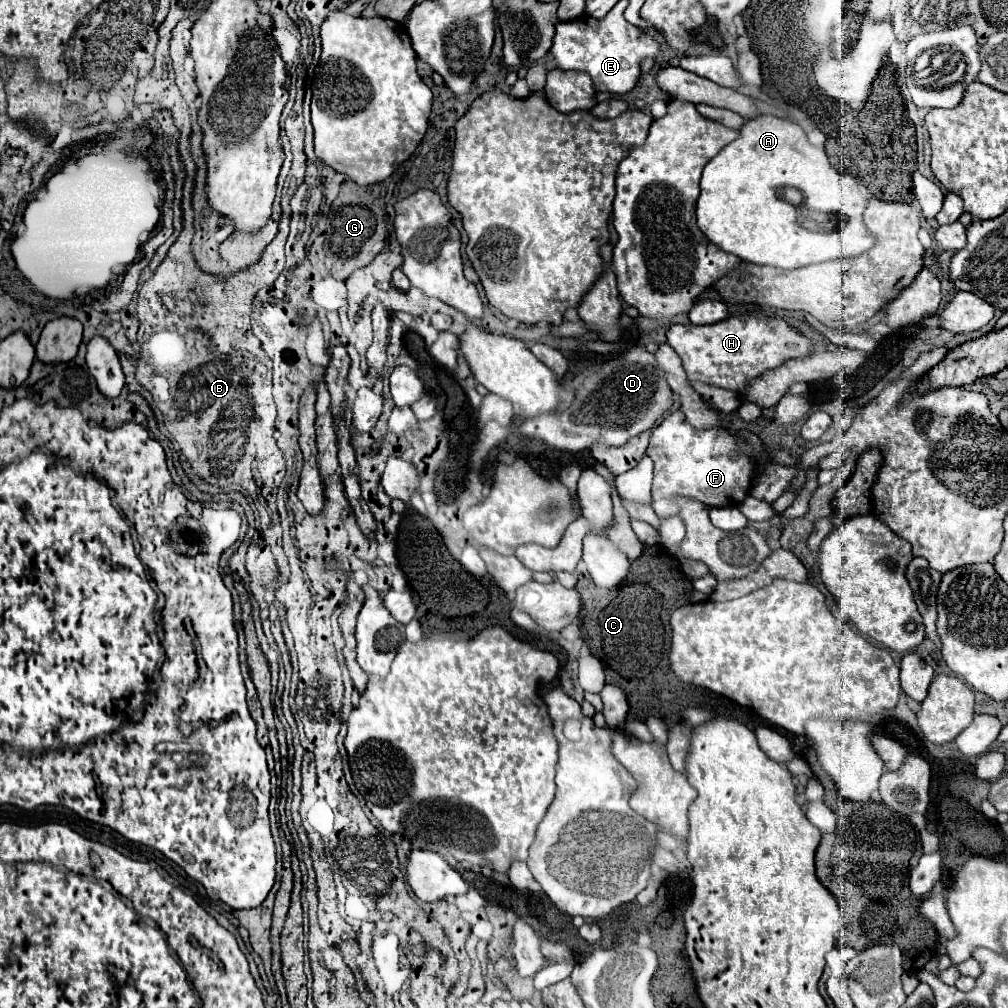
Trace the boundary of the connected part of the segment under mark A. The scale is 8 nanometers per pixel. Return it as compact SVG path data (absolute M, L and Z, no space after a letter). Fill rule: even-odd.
M760 116L758 120L748 120L740 130L740 138L730 142L704 166L696 224L712 244L744 262L794 270L834 258L858 256L862 250L870 248L874 240L862 222L866 200L868 196L858 178L838 172L830 164L824 148L810 144L798 124L776 116ZM790 188L800 192L798 204L786 194Z

